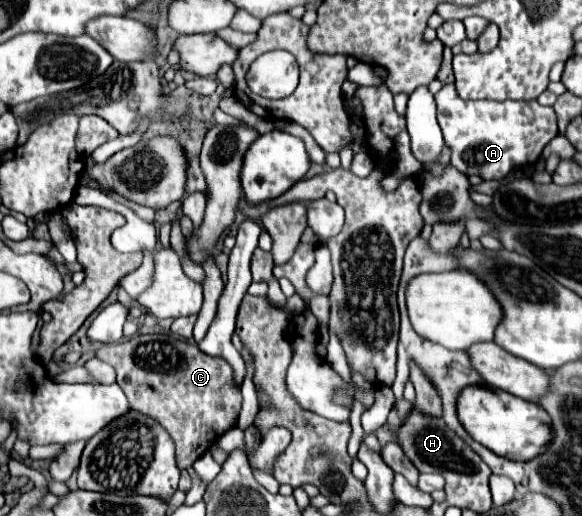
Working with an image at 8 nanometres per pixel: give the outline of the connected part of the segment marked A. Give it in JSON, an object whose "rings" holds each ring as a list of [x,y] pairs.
{"rings":[[[446,84],[434,98],[438,104],[438,124],[446,144],[452,148],[450,162],[468,176],[478,174],[484,180],[504,178],[518,166],[534,164],[544,146],[558,134],[554,108],[542,106],[536,100],[462,100],[454,84]]]}

